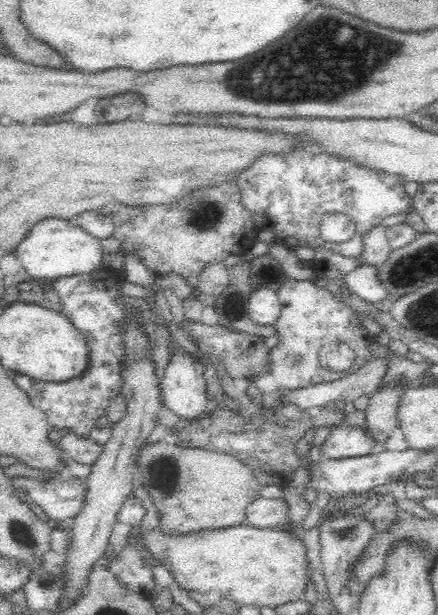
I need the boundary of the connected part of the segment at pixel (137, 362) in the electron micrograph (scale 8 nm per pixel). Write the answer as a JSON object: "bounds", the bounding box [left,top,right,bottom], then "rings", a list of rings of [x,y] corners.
{"bounds":[66,304,164,596],"rings":[[[124,304],[124,316],[122,316],[122,328],[120,328],[120,346],[124,350],[122,354],[122,370],[120,370],[120,396],[126,402],[126,412],[124,418],[116,424],[112,424],[112,436],[108,444],[102,446],[100,458],[92,466],[92,474],[86,478],[88,494],[84,508],[80,514],[74,518],[74,528],[72,528],[72,546],[68,548],[66,554],[66,584],[68,584],[68,594],[76,596],[76,590],[82,586],[88,586],[88,574],[90,568],[96,560],[106,556],[106,546],[110,544],[112,530],[118,522],[118,512],[124,508],[124,502],[132,496],[132,480],[134,474],[140,470],[138,468],[138,458],[140,450],[146,446],[148,436],[152,434],[156,422],[158,422],[158,412],[164,406],[162,400],[162,390],[160,390],[160,378],[156,374],[156,364],[150,354],[148,346],[148,334],[144,332],[144,318],[138,308],[132,304]]]}

